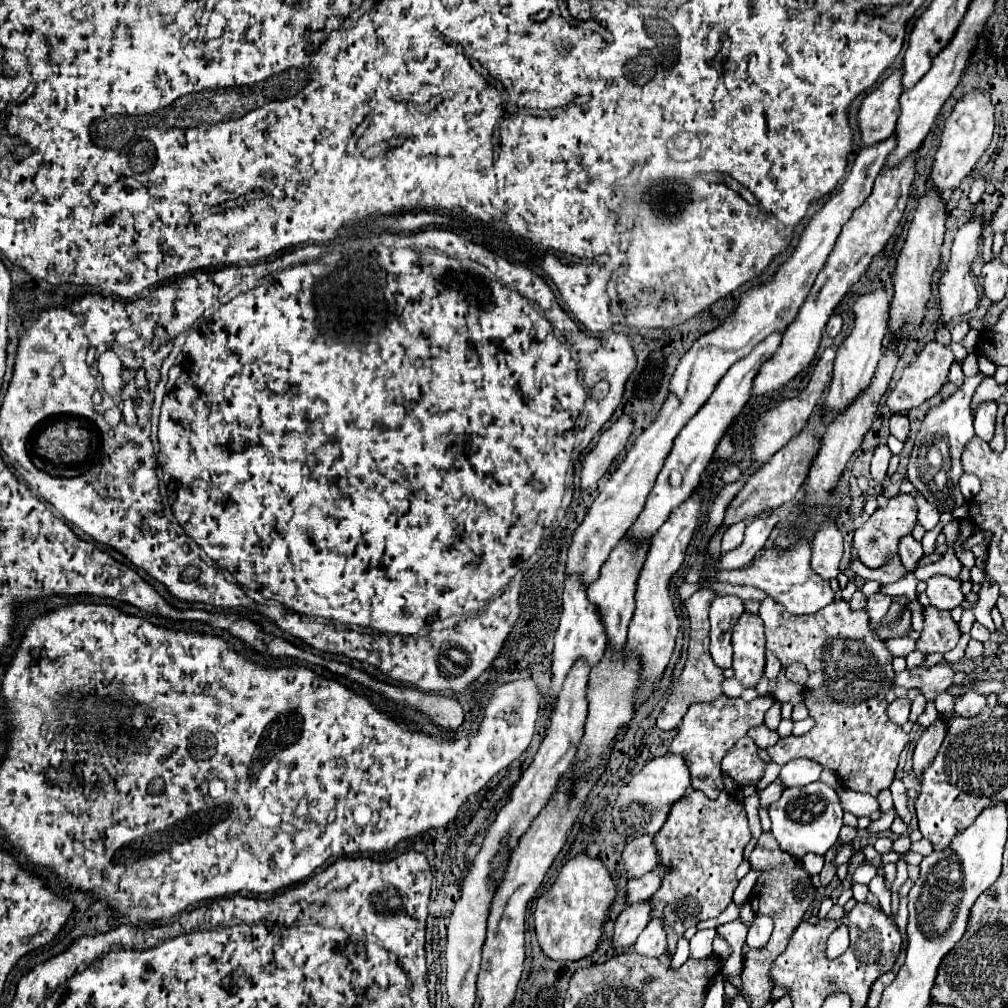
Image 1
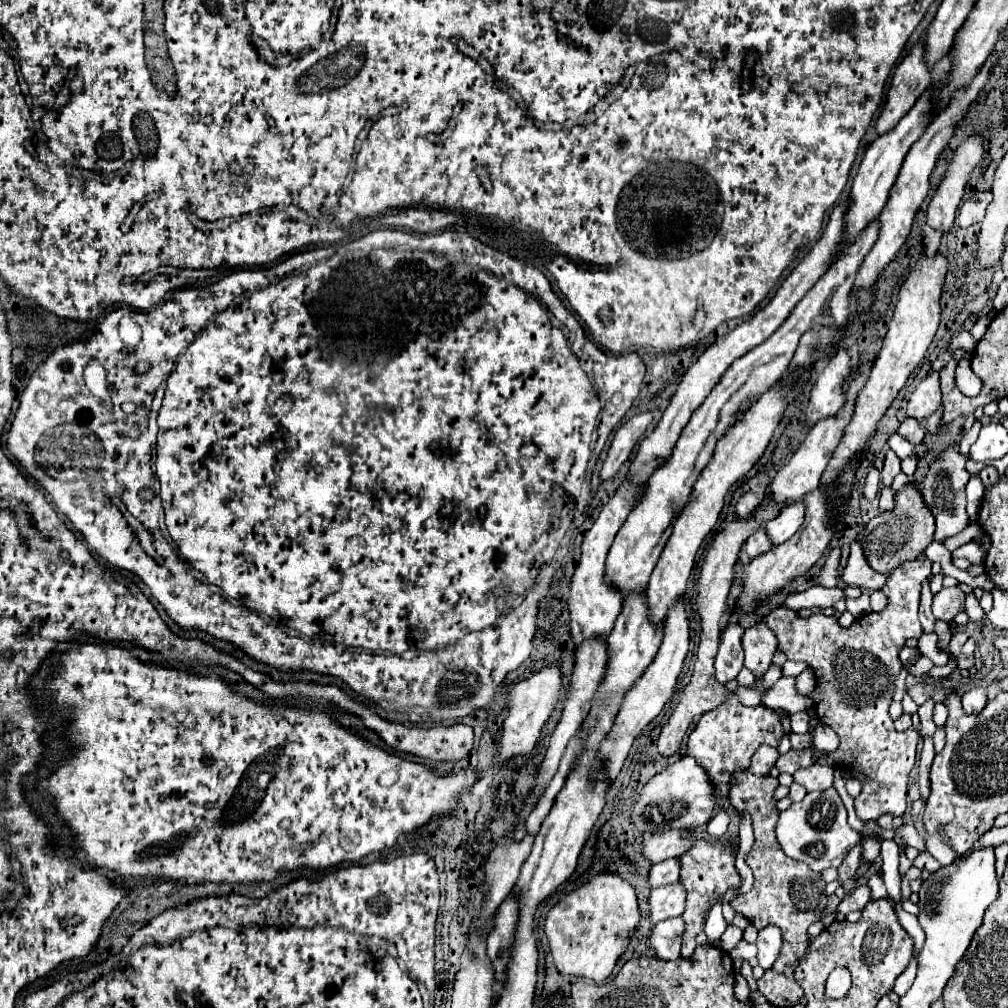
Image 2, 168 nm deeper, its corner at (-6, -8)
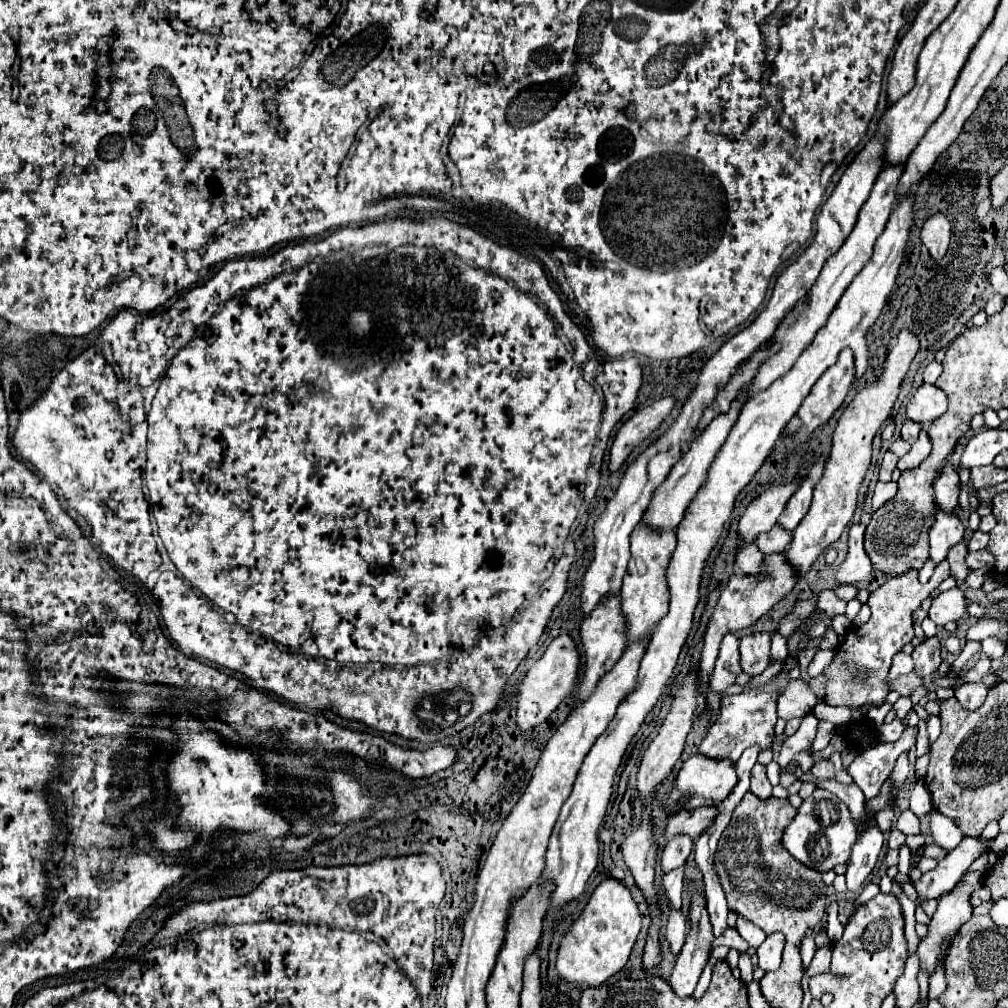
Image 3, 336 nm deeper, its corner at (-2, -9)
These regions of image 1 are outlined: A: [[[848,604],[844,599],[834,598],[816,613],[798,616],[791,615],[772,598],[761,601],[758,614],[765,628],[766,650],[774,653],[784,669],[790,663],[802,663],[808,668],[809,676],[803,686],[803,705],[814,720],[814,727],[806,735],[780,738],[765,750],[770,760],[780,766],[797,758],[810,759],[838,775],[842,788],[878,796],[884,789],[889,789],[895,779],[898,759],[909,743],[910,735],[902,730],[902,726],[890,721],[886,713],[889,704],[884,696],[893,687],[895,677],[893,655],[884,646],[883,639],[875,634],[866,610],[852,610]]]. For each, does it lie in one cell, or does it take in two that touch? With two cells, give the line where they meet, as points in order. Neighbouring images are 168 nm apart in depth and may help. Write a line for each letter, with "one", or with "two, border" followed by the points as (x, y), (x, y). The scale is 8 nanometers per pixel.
A: one

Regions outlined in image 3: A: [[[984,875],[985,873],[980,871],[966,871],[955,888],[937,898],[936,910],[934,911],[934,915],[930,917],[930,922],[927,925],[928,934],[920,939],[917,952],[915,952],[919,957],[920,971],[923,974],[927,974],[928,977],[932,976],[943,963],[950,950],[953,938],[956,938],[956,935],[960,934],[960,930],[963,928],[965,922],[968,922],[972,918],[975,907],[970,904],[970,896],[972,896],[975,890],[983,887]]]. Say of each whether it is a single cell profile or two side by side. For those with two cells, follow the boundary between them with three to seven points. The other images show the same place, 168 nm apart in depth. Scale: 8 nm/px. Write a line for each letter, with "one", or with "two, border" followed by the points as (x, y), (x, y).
A: one

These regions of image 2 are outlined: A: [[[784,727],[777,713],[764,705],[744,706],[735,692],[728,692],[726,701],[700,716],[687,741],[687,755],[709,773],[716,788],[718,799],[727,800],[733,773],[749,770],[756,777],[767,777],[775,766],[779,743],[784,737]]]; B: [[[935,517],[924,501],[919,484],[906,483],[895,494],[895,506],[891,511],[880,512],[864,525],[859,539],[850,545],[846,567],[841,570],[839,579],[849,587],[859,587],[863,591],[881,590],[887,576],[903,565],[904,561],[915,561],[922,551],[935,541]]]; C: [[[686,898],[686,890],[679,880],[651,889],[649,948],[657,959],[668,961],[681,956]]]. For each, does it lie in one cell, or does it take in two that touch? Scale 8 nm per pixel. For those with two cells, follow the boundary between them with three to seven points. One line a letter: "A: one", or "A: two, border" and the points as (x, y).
A: two, border (775, 748), (763, 744), (751, 756), (749, 770)
B: two, border (860, 538), (862, 552), (867, 562), (875, 570), (887, 575)
C: two, border (681, 916), (660, 920), (652, 927)

